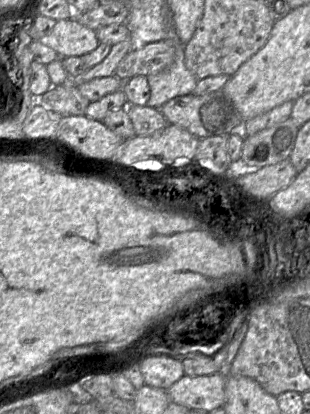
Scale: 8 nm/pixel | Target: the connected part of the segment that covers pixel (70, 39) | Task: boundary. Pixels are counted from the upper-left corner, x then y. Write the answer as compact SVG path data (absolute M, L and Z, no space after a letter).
M75 17L57 21L51 33L39 41L52 48L60 59L81 57L99 45L95 30L82 25Z

